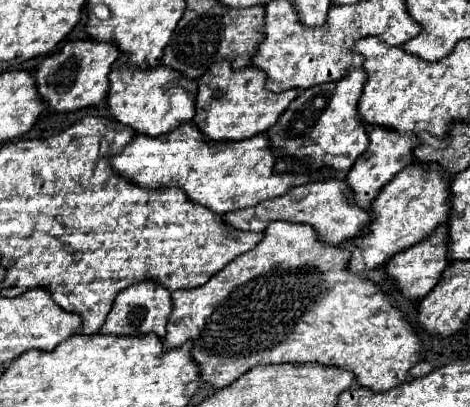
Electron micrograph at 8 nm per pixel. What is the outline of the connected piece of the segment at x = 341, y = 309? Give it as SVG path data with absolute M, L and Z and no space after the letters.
M274 221L266 227L264 239L248 253L236 257L230 265L226 265L220 273L216 273L214 277L210 277L208 283L194 287L194 289L180 289L180 291L172 291L172 301L174 301L174 311L168 319L166 325L166 337L164 337L164 347L172 349L172 347L180 347L184 345L188 339L194 339L194 347L192 347L192 357L194 361L200 365L200 373L204 377L206 383L222 389L230 383L234 383L238 377L242 377L248 369L256 367L256 365L274 365L274 363L324 363L324 365L336 365L342 369L348 369L356 375L358 385L362 387L370 387L372 391L388 391L404 381L410 379L410 369L420 363L424 359L424 347L422 347L422 339L420 335L414 331L414 327L408 323L408 315L392 301L392 297L374 281L370 281L366 275L362 273L354 273L348 269L348 261L350 261L350 251L342 249L342 247L334 247L334 245L326 245L322 239L318 239L316 231L306 225L306 223L288 223L288 221Z

